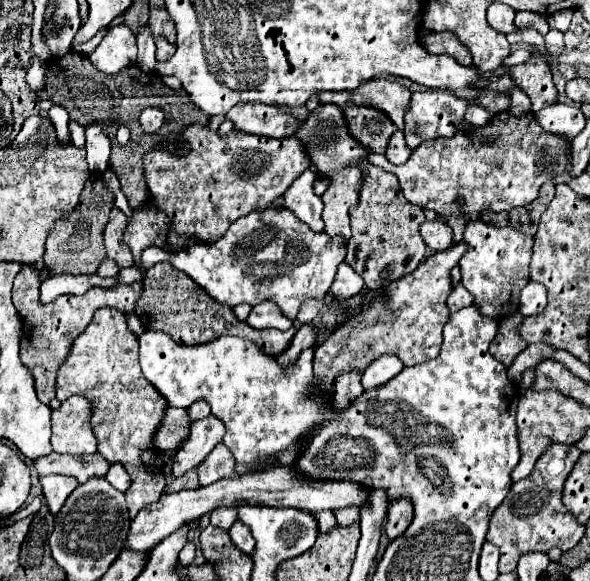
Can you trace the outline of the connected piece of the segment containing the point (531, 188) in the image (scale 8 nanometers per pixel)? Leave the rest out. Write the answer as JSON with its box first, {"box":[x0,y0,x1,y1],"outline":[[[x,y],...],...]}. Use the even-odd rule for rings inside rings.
{"box":[371,111,571,243],"outline":[[[501,111],[497,113],[487,125],[483,127],[473,127],[471,133],[457,131],[457,135],[449,139],[433,139],[433,141],[423,141],[413,153],[411,159],[405,165],[393,165],[385,155],[373,153],[371,163],[381,167],[383,171],[389,171],[397,175],[401,183],[403,195],[413,203],[423,209],[433,209],[437,215],[447,219],[447,225],[455,233],[455,243],[461,241],[467,223],[477,221],[485,209],[493,211],[507,211],[513,207],[521,207],[537,199],[539,187],[545,181],[551,179],[561,179],[565,173],[571,169],[571,153],[549,153],[547,151],[547,131],[537,129],[539,123],[535,115],[521,113],[513,115],[511,111]]]}

